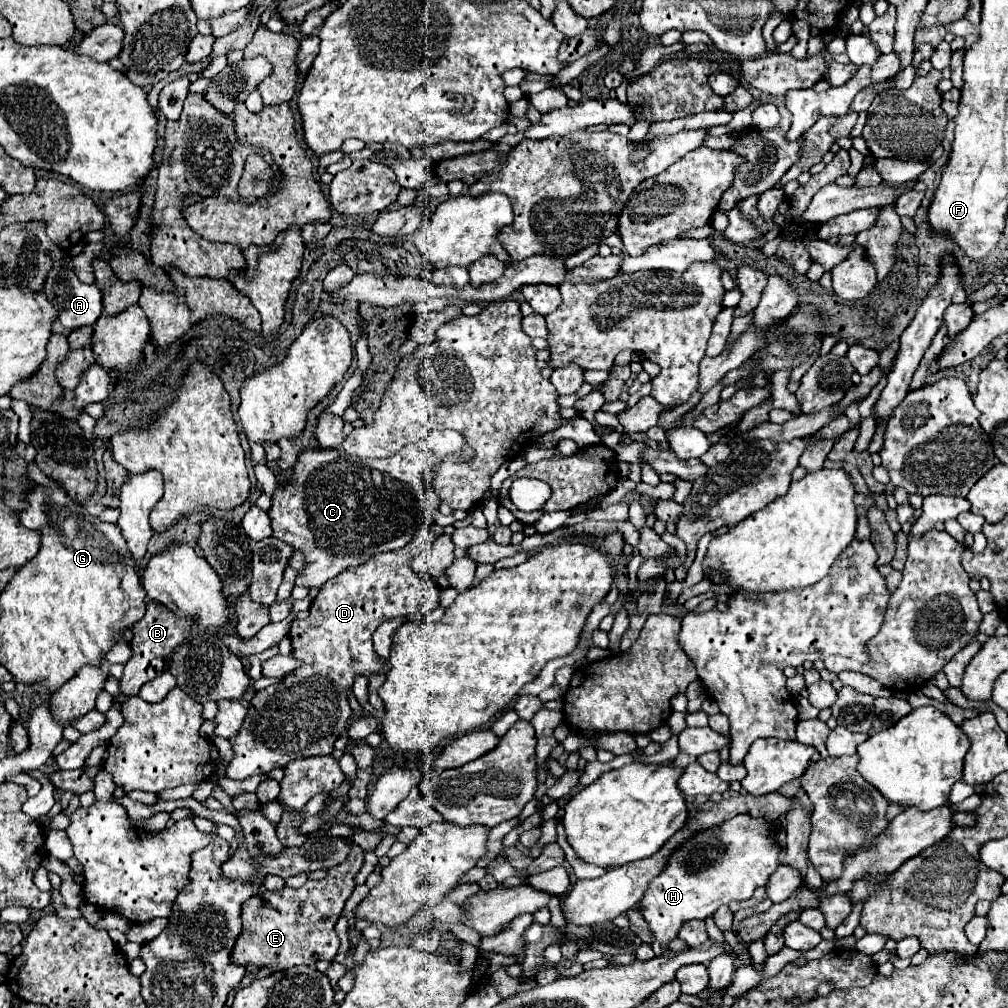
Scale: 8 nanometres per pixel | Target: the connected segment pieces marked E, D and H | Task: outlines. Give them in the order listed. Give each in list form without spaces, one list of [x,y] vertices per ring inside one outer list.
[[[351,844],[347,862],[331,868],[327,878],[309,880],[301,888],[283,888],[275,892],[261,892],[251,902],[243,904],[243,934],[239,934],[233,950],[233,962],[243,966],[275,966],[285,970],[297,964],[313,966],[319,960],[333,962],[339,938],[335,934],[337,918],[343,912],[345,900],[355,888],[355,874],[363,864],[363,852]]]
[[[421,526],[413,540],[391,552],[375,554],[365,564],[359,564],[357,568],[345,570],[343,574],[335,576],[333,580],[325,582],[319,596],[313,600],[309,618],[297,620],[289,628],[291,644],[295,656],[303,662],[299,670],[295,670],[291,676],[283,678],[275,686],[267,686],[259,692],[255,692],[253,700],[249,702],[249,712],[243,720],[243,726],[233,742],[233,758],[227,766],[227,776],[233,780],[245,780],[253,774],[263,774],[273,768],[283,768],[291,760],[307,758],[307,756],[323,756],[333,752],[333,744],[337,736],[345,730],[347,720],[351,716],[351,708],[347,702],[349,688],[353,686],[355,676],[369,676],[371,672],[387,670],[385,662],[377,656],[373,650],[373,632],[387,620],[399,618],[399,616],[427,616],[433,612],[433,608],[439,606],[439,588],[431,582],[425,582],[411,566],[409,562],[419,556],[425,550],[431,550],[437,534],[429,526]]]
[[[747,814],[735,816],[715,830],[693,836],[675,850],[665,870],[649,884],[639,902],[649,930],[655,940],[663,944],[663,952],[667,952],[667,944],[687,920],[705,920],[731,900],[749,900],[755,888],[765,886],[769,876],[777,870],[779,854],[777,830],[769,822],[749,818]]]

